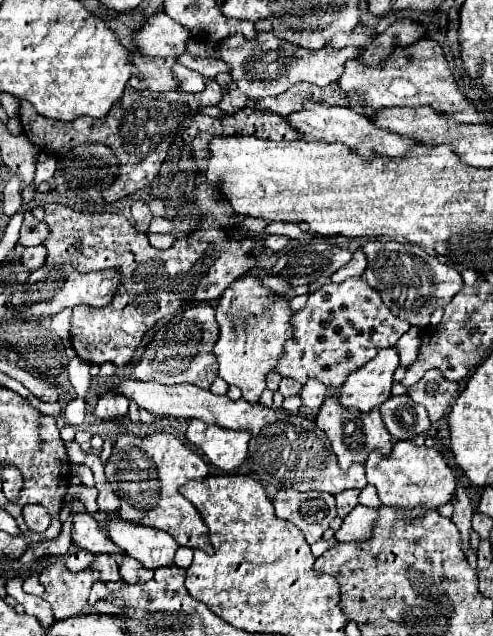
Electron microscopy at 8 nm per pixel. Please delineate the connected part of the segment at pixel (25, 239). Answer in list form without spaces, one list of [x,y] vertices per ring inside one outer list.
[[[24,213],[24,223],[20,229],[20,239],[18,243],[22,247],[32,247],[32,245],[42,245],[46,241],[46,235],[50,233],[50,229],[46,227],[44,221],[38,221],[36,217],[32,217],[30,213]]]

